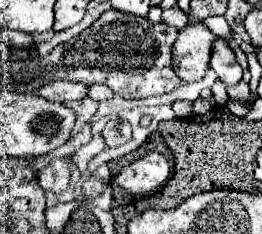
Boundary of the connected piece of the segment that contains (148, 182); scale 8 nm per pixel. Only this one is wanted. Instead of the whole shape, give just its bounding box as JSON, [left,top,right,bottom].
[111,152,169,194]

